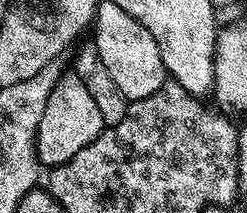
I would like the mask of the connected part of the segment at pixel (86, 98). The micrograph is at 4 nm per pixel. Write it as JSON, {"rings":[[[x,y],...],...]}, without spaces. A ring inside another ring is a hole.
{"rings":[[[73,72],[63,73],[62,79],[52,88],[52,96],[48,96],[48,104],[44,104],[44,116],[40,116],[40,128],[36,136],[36,152],[38,161],[43,167],[53,168],[72,160],[80,148],[88,148],[100,136],[104,123],[100,116],[100,107],[96,100],[84,88],[84,80]]]}

